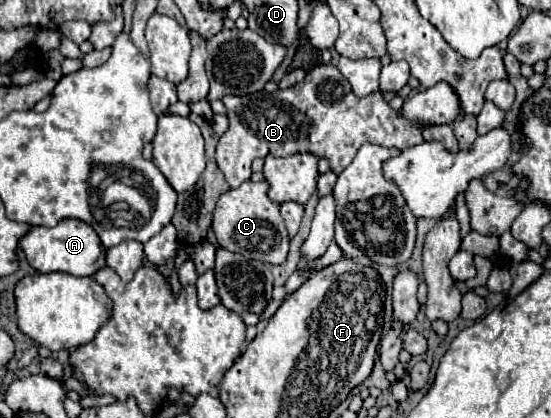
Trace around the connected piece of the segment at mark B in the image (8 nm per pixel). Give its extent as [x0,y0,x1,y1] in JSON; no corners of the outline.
[217,64,423,188]

